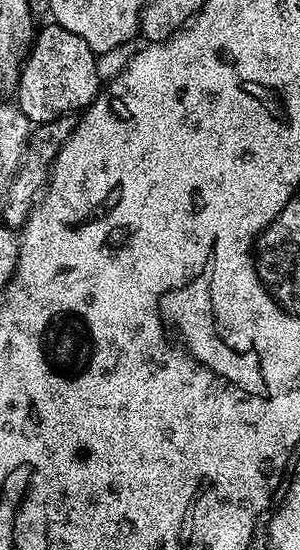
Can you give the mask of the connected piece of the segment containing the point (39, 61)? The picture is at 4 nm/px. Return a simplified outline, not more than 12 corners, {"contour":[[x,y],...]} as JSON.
{"contour":[[58,23],[37,31],[18,77],[32,124],[100,94],[97,55]]}

